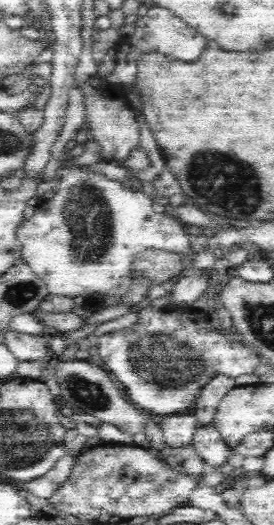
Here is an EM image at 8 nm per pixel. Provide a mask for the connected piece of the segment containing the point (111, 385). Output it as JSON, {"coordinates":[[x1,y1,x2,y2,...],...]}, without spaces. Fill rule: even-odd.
{"coordinates":[[50,357,48,361,18,361,16,375,22,379,44,379,44,377,54,377,54,381,60,385,60,405,68,405,74,409,74,413,84,413,84,415,94,415,102,423,110,423,122,433,132,435,132,441,136,445,146,445,148,449,152,447,148,437,142,433,142,423,144,415,128,403,128,399,122,395,122,389,114,379,110,379,108,369,102,365,96,365,92,361,62,361,60,357]]}

